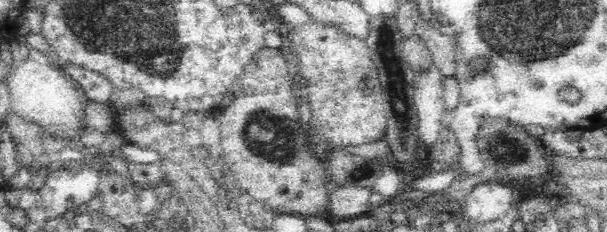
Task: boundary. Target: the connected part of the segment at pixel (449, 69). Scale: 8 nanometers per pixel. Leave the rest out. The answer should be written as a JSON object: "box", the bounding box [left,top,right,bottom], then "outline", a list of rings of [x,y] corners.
{"box":[414,18,456,77],"outline":[[[420,18],[414,28],[432,54],[435,65],[441,69],[443,76],[453,77],[456,74],[456,58],[454,57],[455,43],[451,36],[443,34],[429,22],[430,19]]]}

